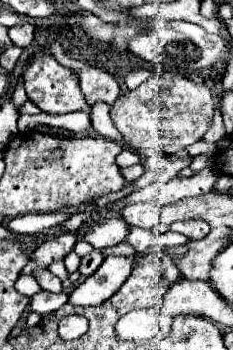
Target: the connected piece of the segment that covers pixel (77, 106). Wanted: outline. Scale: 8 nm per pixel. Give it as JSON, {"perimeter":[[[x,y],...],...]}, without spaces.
{"perimeter":[[[33,53],[27,59],[25,71],[23,71],[23,83],[25,83],[27,97],[45,113],[65,115],[71,111],[89,111],[89,105],[79,89],[77,75],[71,69],[59,65],[51,53],[41,53],[41,55]]]}

